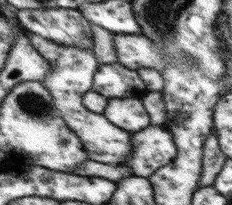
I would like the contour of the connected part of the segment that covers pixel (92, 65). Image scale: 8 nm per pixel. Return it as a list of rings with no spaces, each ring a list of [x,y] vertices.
[[[27,32],[27,37],[30,39],[31,45],[49,62],[49,73],[41,82],[51,94],[53,106],[58,109],[63,122],[83,141],[82,147],[87,153],[87,157],[93,161],[111,163],[111,165],[120,164],[123,159],[129,161],[129,157],[133,153],[132,133],[111,125],[103,115],[95,115],[85,108],[81,101],[81,97],[92,89],[95,72],[100,66],[93,55],[93,48],[81,49],[74,45],[59,45],[31,32]]]

